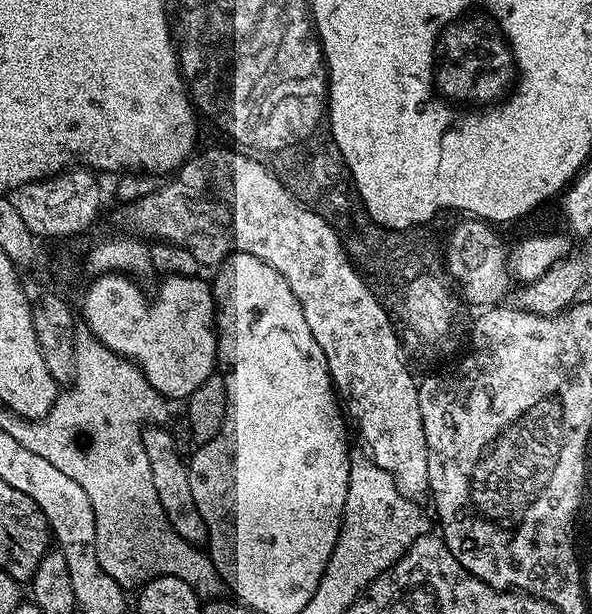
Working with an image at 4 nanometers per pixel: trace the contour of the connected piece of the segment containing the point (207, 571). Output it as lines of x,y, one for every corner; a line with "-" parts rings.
77,328
74,340
76,373
72,376
71,384
57,396
52,410
43,419
27,426
28,430
22,434
25,449
34,451
35,455
42,455
86,491
94,509
97,561
102,572
112,577
117,584
132,591
143,585
146,579
163,575
190,583
190,587
201,598
215,598
219,594
216,592
222,589
222,578
216,572
211,556
203,548
179,537
174,527
170,527
162,511
162,503
158,503
158,491
154,491
154,478
150,476
150,459
146,455
142,435
149,423
163,422
160,420
164,417
166,398
148,382
136,362
127,361
125,357
110,351
87,328

